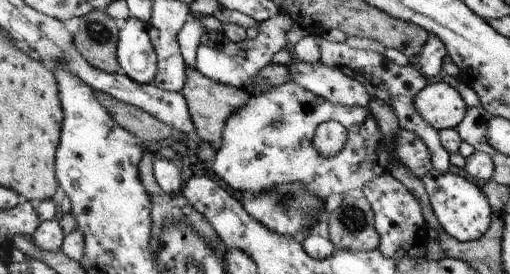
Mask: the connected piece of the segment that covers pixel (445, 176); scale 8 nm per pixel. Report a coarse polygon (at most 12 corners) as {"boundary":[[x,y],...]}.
{"boundary":[[432,170],[421,179],[448,236],[469,243],[491,227],[487,196]]}

